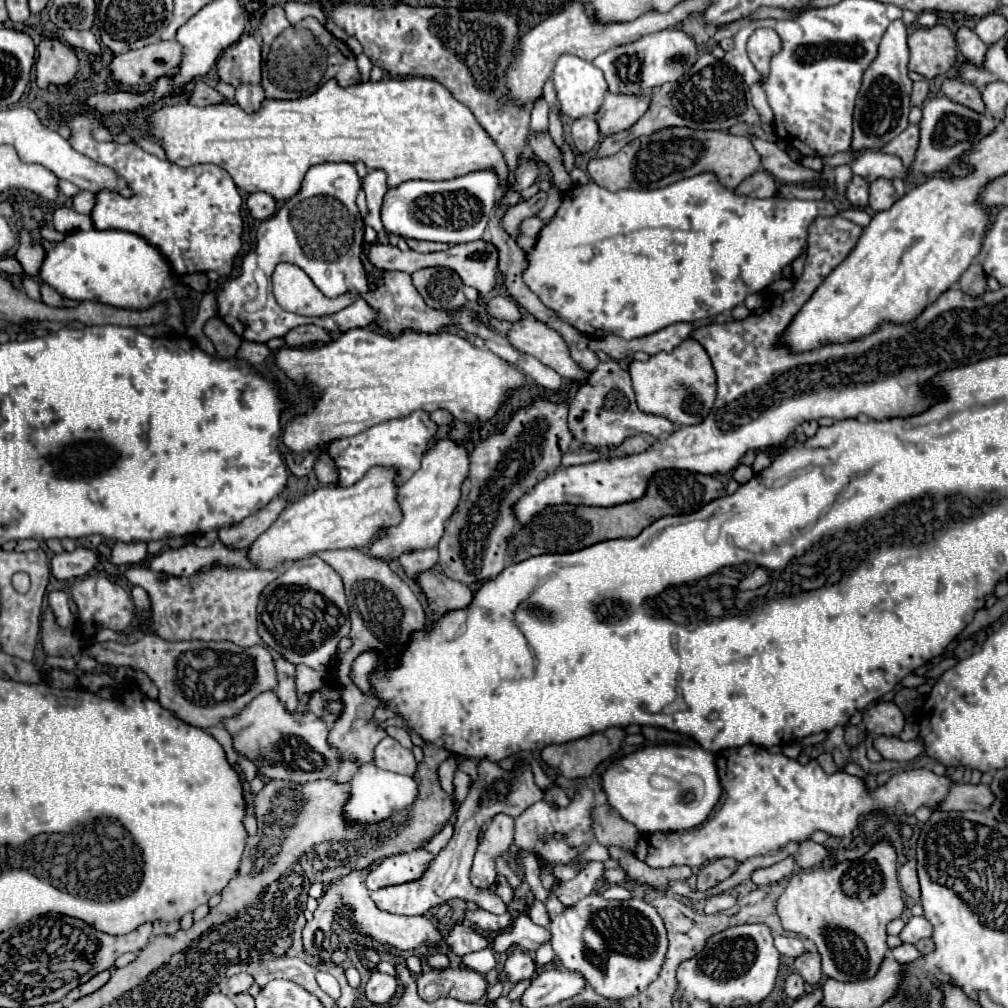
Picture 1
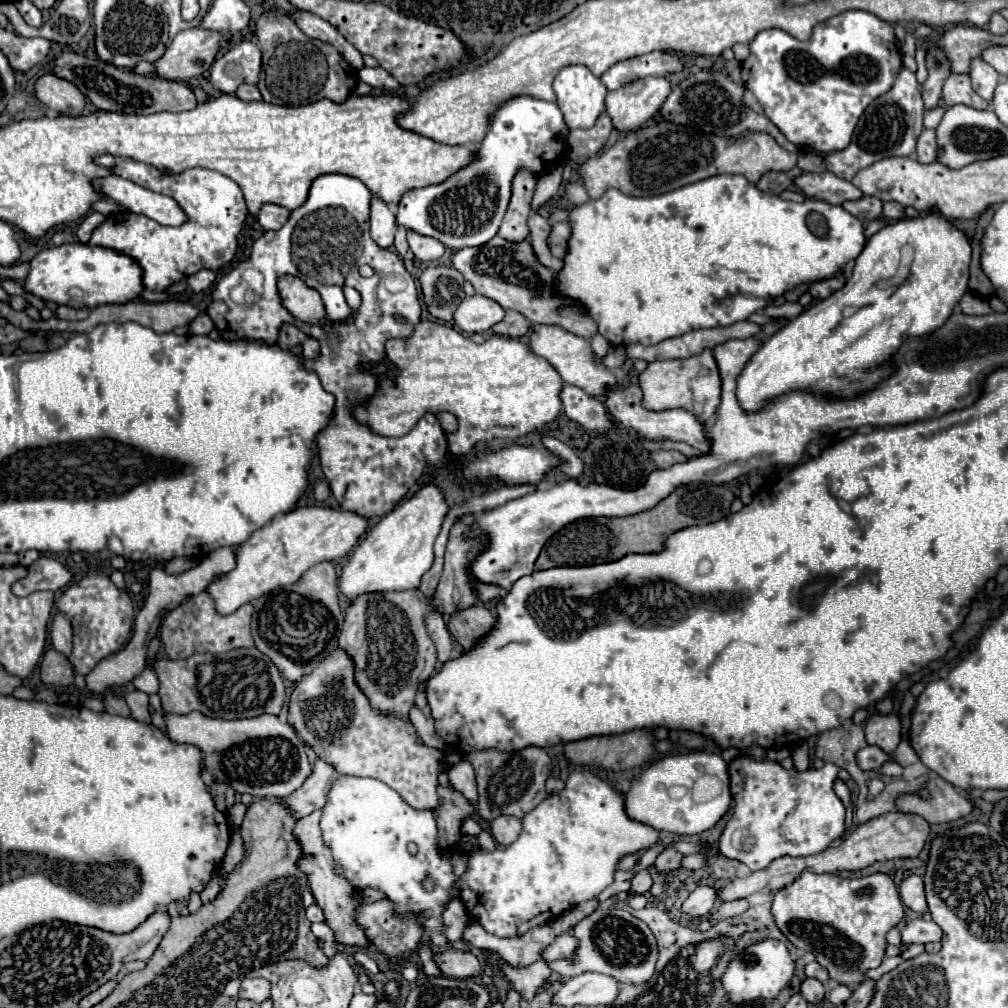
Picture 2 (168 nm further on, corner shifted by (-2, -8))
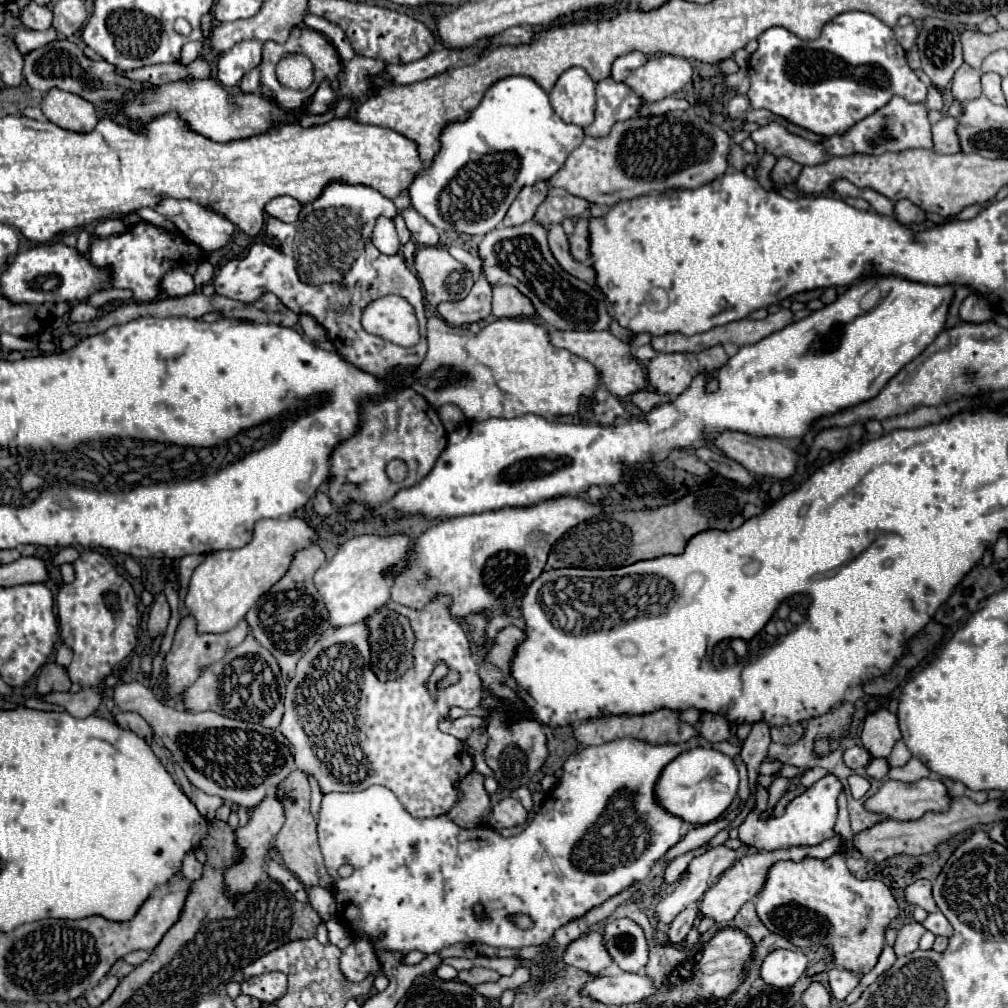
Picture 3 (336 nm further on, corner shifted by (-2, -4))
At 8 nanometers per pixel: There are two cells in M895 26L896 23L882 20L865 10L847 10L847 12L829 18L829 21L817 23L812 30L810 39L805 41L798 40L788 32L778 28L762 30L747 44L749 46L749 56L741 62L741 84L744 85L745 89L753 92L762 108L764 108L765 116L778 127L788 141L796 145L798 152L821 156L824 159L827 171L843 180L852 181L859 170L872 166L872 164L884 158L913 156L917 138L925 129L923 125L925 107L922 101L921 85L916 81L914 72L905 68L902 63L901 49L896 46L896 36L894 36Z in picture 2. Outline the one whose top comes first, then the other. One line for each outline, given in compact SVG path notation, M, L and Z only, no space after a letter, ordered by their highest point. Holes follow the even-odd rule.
M847 10L847 12L842 12L829 18L829 21L817 23L812 30L810 39L805 41L798 40L788 34L788 32L779 30L778 28L762 30L762 32L758 32L756 37L747 44L747 46L749 46L749 56L741 62L741 84L744 85L745 89L753 92L762 108L764 108L765 116L778 127L788 141L796 145L798 152L816 154L816 156L821 156L822 159L825 159L826 156L834 152L842 151L849 146L855 126L860 116L862 116L862 113L864 113L864 110L866 110L867 106L869 106L875 98L878 98L878 96L890 90L895 80L895 74L902 68L901 49L896 46L896 36L894 36L895 26L896 23L882 20L875 14L871 14L865 10Z
M903 65L895 74L890 90L875 98L864 110L855 126L849 146L825 157L825 169L843 180L852 181L859 170L884 158L913 156L917 138L925 129L924 114L921 85L916 81L914 72Z

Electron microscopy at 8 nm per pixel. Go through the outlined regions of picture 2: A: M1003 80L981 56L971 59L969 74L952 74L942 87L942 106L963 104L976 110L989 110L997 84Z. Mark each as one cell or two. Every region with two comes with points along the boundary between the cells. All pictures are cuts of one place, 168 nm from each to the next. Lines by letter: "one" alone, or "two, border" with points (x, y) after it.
A: two, border (968, 74), (971, 86), (989, 103)

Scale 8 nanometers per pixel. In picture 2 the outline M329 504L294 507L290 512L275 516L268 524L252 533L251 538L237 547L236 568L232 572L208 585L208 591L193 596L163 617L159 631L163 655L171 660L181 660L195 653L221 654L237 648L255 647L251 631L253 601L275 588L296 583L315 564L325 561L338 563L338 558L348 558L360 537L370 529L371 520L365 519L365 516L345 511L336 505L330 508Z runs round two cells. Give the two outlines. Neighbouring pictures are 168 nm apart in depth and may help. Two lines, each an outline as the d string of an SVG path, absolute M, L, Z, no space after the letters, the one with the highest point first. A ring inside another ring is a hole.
M329 504L294 507L290 512L275 516L240 544L236 552L236 568L208 585L217 612L231 614L275 588L296 583L315 564L325 561L338 563L338 558L348 558L360 537L370 529L371 520L336 505L330 508Z
M201 592L163 617L159 631L163 655L171 660L181 660L195 653L221 654L237 648L255 647L252 615L253 603L244 604L231 614L220 614L209 592Z

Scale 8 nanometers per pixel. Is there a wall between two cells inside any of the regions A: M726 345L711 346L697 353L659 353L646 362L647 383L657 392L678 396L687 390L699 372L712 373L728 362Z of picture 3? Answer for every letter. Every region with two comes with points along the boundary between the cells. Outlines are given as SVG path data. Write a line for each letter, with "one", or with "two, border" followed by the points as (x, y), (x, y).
A: one

